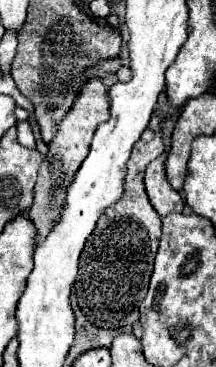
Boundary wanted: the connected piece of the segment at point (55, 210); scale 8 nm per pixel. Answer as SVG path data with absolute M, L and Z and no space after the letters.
M94 77L84 85L80 97L76 99L76 105L68 111L68 117L64 117L64 121L60 123L60 129L58 129L56 137L52 139L52 143L48 145L48 153L40 165L38 181L34 187L34 203L28 209L28 219L36 227L36 243L44 241L44 237L52 229L52 223L60 217L62 207L64 207L62 203L66 201L66 189L68 189L74 173L80 169L82 161L86 159L86 155L90 151L92 135L94 135L96 127L108 119L110 119L108 91L102 85L102 81L98 77Z

